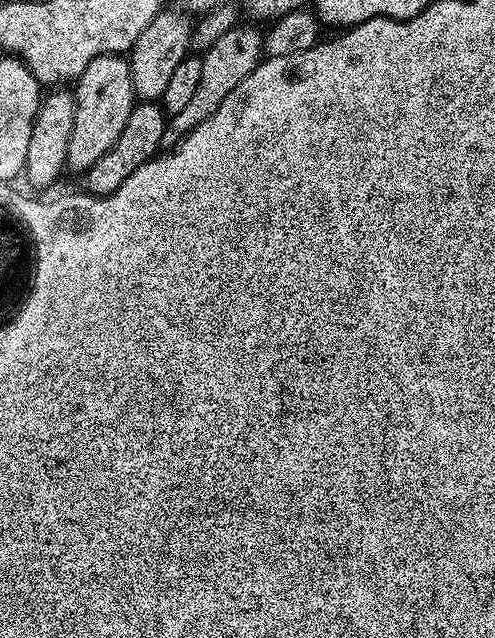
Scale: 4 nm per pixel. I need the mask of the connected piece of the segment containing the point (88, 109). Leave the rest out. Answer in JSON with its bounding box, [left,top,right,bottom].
[67,54,136,174]

